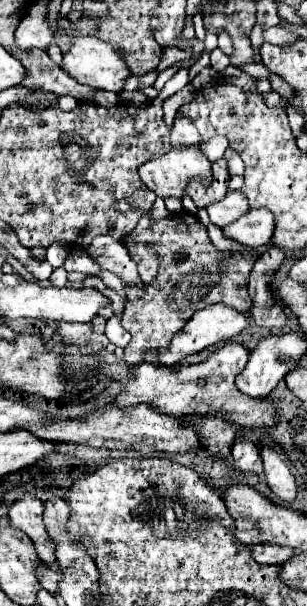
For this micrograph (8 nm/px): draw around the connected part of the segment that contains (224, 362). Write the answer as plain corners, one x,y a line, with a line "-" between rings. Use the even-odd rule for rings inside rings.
225,343
217,351
213,351
205,361
195,365
179,365
179,367
161,367
157,369
151,363
141,365
123,365
123,361
115,363
103,363
99,375
123,383
123,393
113,403
115,407
131,407
139,403
147,403
157,407
161,413
169,413
175,417
183,415
209,415
209,413
231,413
231,421
235,425
241,425
245,429
251,427
273,427
277,425
275,415
259,415
261,403
253,401
251,397
245,397
235,387
235,377
243,371
247,365
249,349
241,343
-
197,381
205,381
203,387
197,387

